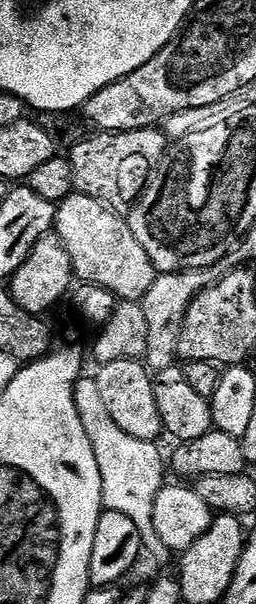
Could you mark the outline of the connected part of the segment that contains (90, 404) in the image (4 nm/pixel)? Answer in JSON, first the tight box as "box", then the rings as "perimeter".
{"box":[74,376,170,561],"perimeter":[[[81,376],[78,379],[74,388],[74,400],[78,416],[82,420],[82,428],[86,428],[86,436],[92,438],[94,460],[98,460],[98,472],[102,472],[104,510],[122,512],[122,516],[130,516],[144,540],[144,550],[152,553],[158,561],[166,561],[170,558],[170,552],[154,532],[154,500],[166,484],[166,458],[160,455],[159,445],[156,442],[138,440],[130,436],[130,432],[122,432],[122,428],[114,424],[110,412],[106,412],[106,404],[102,404],[102,392],[95,377]]]}

